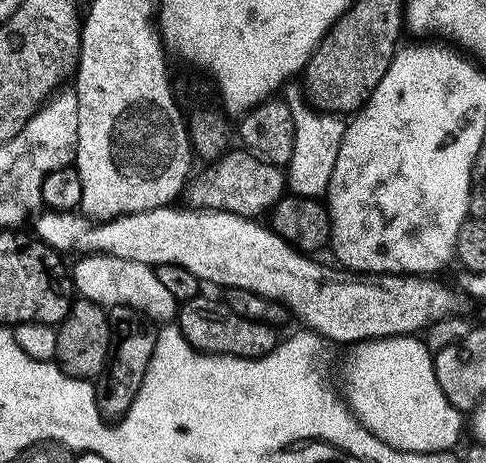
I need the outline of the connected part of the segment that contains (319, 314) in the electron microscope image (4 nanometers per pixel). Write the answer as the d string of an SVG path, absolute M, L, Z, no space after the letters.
M164 206L134 212L128 216L115 216L111 220L96 222L78 211L57 212L47 210L38 217L34 235L54 248L60 254L75 251L75 254L102 254L116 256L126 260L136 260L142 264L158 266L176 264L185 266L201 282L223 284L224 289L240 288L264 296L267 300L276 300L284 304L288 311L299 318L303 326L318 332L332 345L347 344L354 346L360 340L380 340L386 336L410 336L424 331L430 324L441 318L458 313L465 296L458 287L450 288L442 284L439 278L427 274L360 274L342 267L330 268L327 264L304 254L298 248L280 240L270 227L259 225L260 221L246 216L237 216L233 212L218 210L192 210L190 207Z

